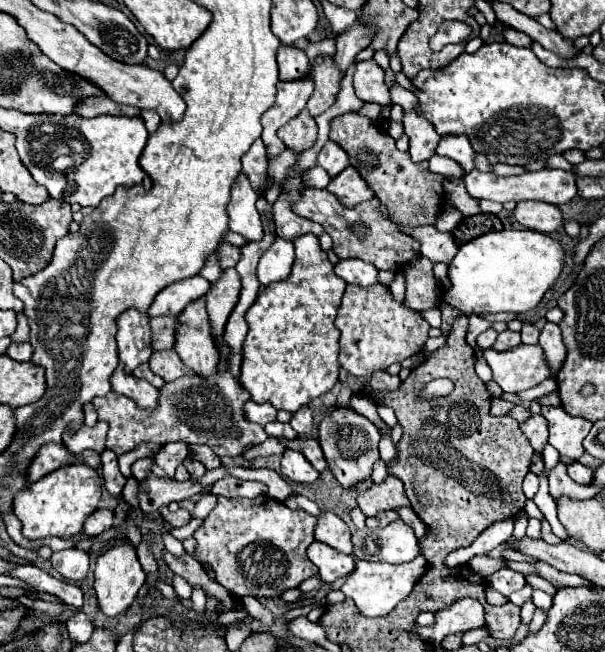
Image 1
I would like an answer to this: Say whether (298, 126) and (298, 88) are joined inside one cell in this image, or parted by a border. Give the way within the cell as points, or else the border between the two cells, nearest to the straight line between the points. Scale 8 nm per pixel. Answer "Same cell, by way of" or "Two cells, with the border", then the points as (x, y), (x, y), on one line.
Two cells, with the border (286, 146), (279, 139), (277, 131), (306, 108)

